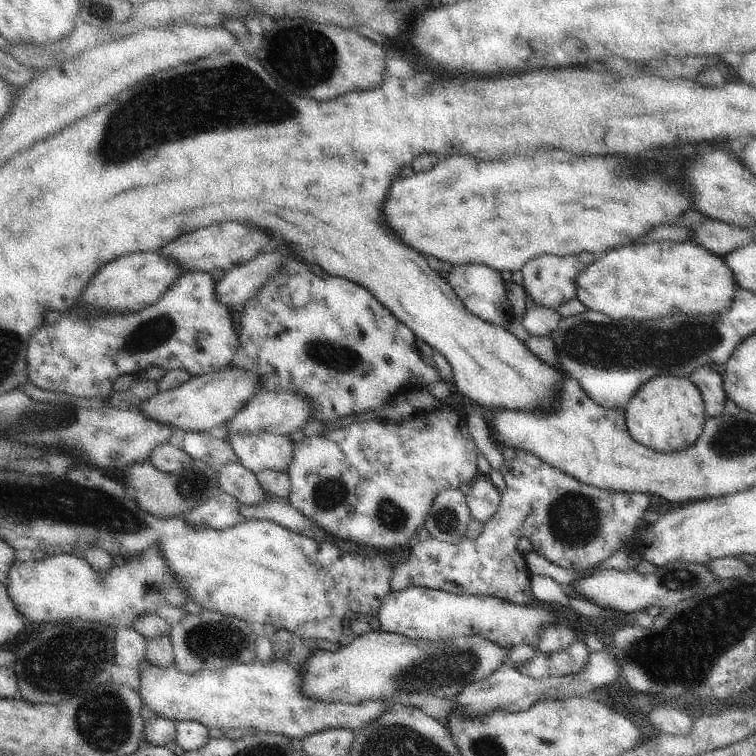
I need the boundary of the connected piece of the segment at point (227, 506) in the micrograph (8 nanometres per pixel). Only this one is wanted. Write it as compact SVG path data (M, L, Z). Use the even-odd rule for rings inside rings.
M223 491L182 517L186 518L188 526L194 526L194 528L208 526L208 528L224 529L243 521L240 514L240 500Z

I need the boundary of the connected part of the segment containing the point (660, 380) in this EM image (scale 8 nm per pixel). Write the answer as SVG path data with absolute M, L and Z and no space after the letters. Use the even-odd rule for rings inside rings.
M670 375L651 378L640 386L626 406L625 416L628 432L638 444L666 454L694 446L702 436L707 419L704 398L698 386L694 386L689 377Z

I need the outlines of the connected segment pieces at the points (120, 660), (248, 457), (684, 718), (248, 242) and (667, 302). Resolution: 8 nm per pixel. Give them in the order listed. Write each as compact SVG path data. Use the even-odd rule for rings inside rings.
M132 627L117 629L116 638L114 638L115 661L122 668L140 668L143 660L145 660L147 651L147 638L138 634Z
M225 423L220 426L214 426L212 430L209 430L210 436L216 438L224 438L230 442L230 448L234 448L235 454L238 454L238 460L244 468L251 470L254 473L261 470L275 470L275 471L287 471L290 468L290 463L293 459L293 444L290 440L290 436L282 436L277 434L268 434L268 432L260 432L258 436L254 434L230 434L226 428Z
M666 703L658 704L650 710L649 721L661 733L671 735L689 734L694 726L691 714Z
M226 222L182 235L158 252L164 258L174 258L174 262L178 262L178 266L182 268L182 275L189 272L212 273L214 270L227 272L254 258L270 241L270 234L266 234L266 230L258 230L254 226L238 222Z
M662 240L642 244L642 246L624 246L618 250L604 252L602 258L592 262L582 274L576 278L576 297L584 306L593 311L602 312L612 318L634 318L634 320L650 320L662 318L666 314L720 314L722 310L732 306L736 292L742 288L734 282L734 274L724 262L724 258L710 254L709 250L696 246L692 242L675 242Z

